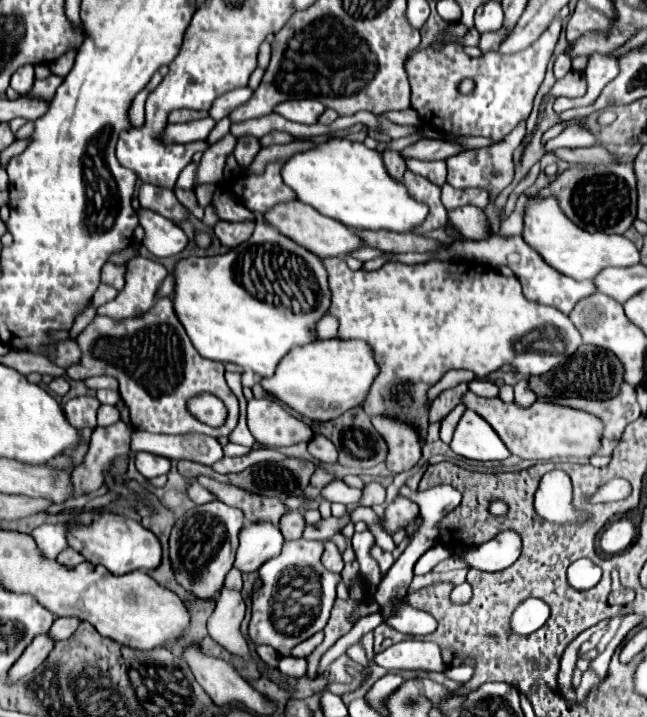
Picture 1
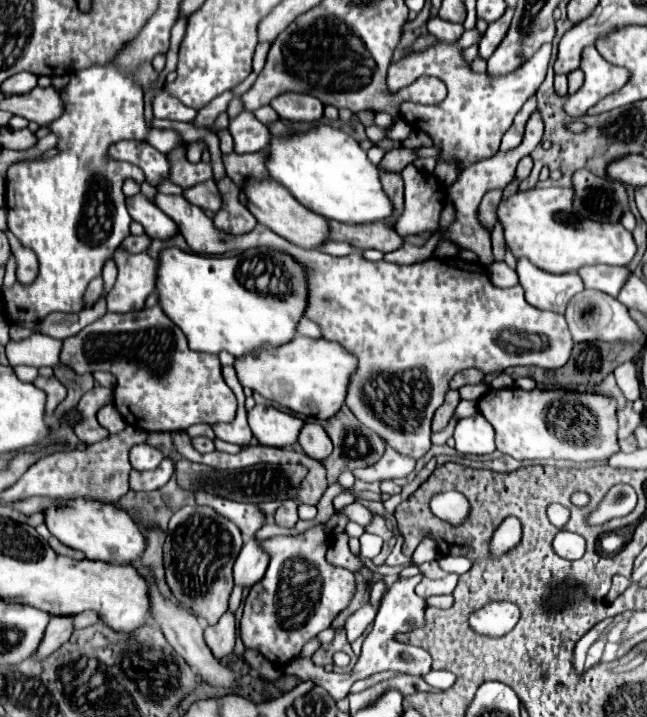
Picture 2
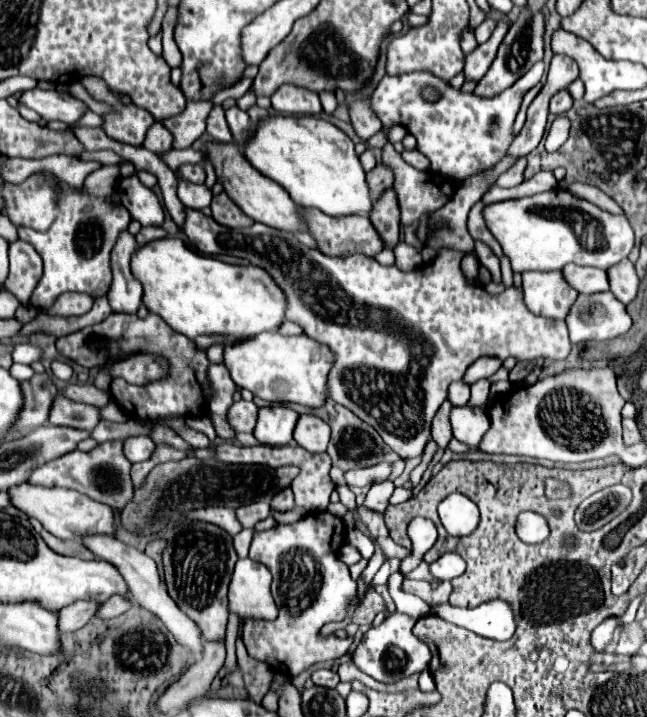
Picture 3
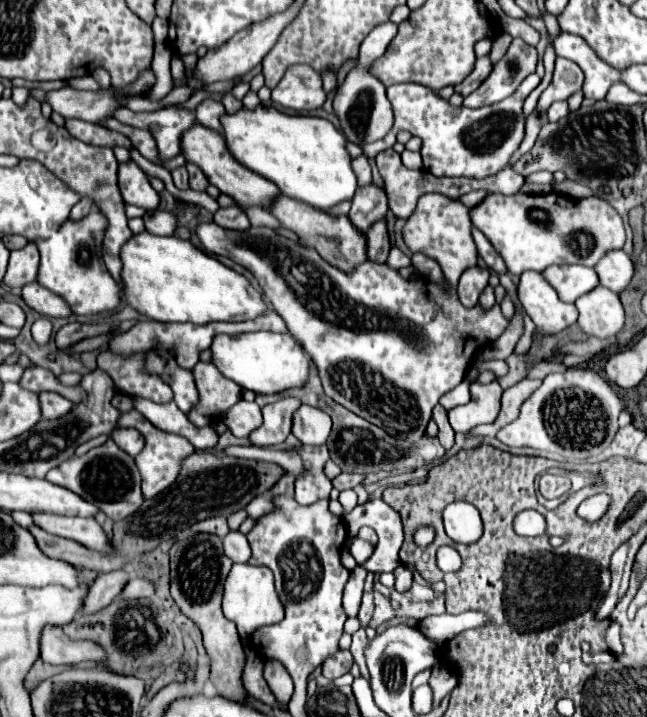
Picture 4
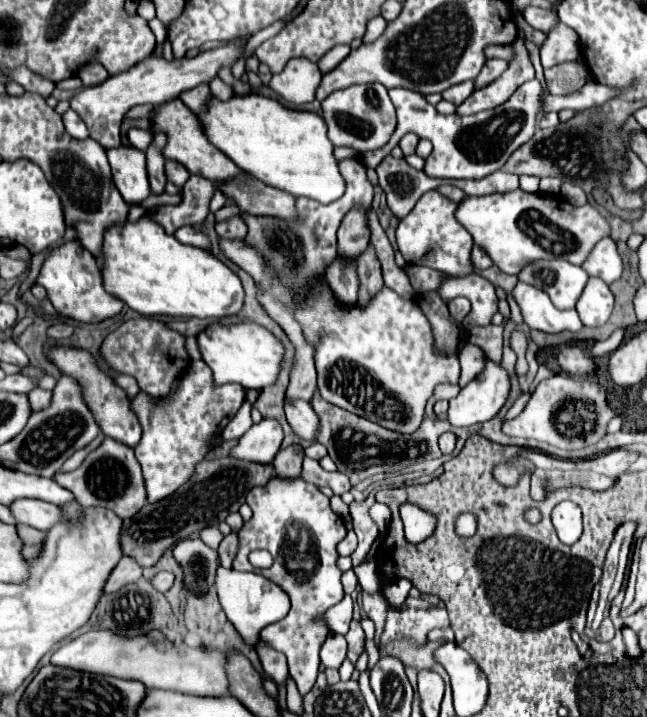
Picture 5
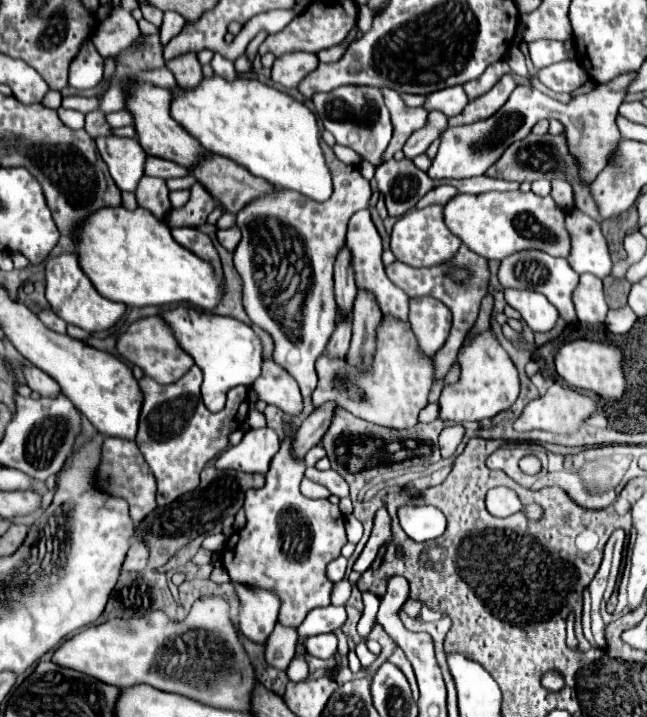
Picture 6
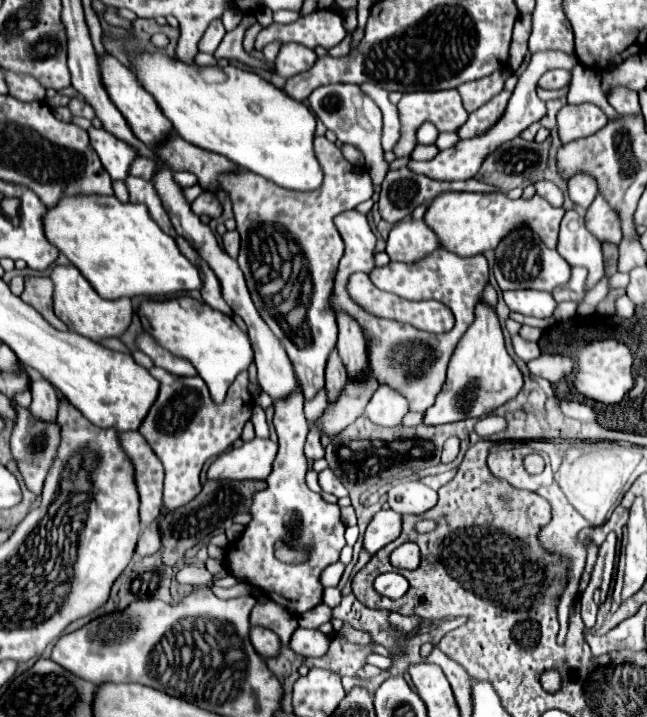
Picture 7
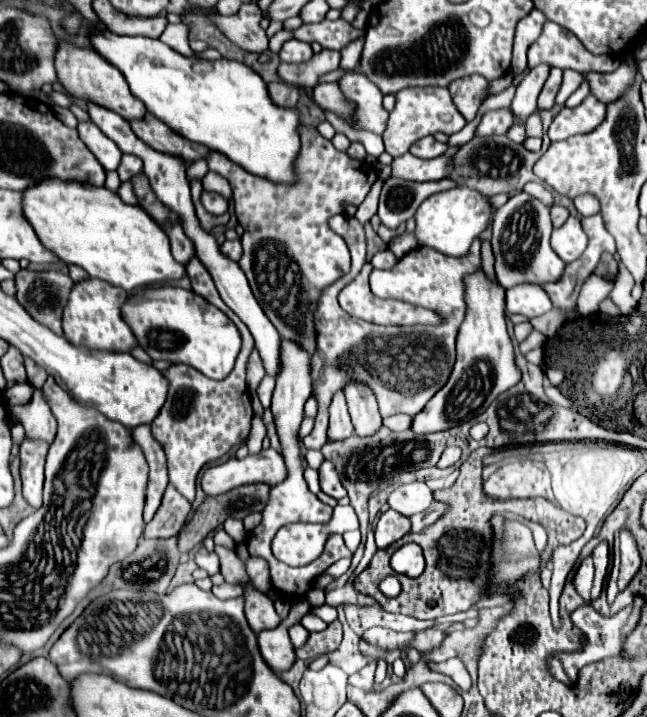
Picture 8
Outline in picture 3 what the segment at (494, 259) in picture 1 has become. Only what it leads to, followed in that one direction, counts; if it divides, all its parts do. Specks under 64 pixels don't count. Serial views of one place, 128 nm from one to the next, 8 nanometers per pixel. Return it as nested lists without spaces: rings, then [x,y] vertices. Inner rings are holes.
[[[524,272],[522,288],[526,308],[536,316],[554,320],[564,320],[578,296],[560,272]]]

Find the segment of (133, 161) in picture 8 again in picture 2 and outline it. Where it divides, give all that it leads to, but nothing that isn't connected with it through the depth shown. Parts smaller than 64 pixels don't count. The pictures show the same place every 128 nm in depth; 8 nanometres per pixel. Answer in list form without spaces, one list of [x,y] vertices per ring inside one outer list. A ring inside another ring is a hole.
[[[214,180],[190,186],[190,188],[182,190],[182,194],[190,204],[194,204],[202,210],[212,210],[212,212],[220,210],[220,192],[218,192]]]

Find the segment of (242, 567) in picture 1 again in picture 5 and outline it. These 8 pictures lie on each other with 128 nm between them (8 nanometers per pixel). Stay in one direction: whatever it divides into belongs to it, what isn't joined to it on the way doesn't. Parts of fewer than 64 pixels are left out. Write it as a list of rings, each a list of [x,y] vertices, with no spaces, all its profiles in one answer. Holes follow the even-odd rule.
[[[219,566],[216,570],[215,585],[220,604],[222,604],[228,620],[234,624],[234,628],[240,632],[240,636],[244,638],[246,644],[256,644],[260,638],[260,630],[276,620],[282,620],[290,610],[288,594],[280,586],[276,586],[274,582],[266,580],[260,574],[236,572],[236,570],[226,570]]]

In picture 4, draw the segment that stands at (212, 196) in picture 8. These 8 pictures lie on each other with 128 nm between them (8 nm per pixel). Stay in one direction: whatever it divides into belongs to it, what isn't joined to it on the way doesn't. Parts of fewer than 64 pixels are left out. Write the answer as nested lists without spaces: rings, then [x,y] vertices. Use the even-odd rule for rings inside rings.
[[[186,164],[188,172],[190,172],[190,190],[206,190],[210,186],[208,178],[204,176],[204,172],[200,172],[198,168],[194,168],[192,164]],[[155,210],[145,213],[143,216],[145,229],[152,234],[160,236],[172,236],[177,228],[177,220],[174,212]]]

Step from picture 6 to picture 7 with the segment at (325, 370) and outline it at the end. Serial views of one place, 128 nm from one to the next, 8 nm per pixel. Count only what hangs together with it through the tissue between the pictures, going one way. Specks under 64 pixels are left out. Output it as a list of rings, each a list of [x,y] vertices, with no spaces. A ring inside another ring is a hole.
[[[380,386],[366,406],[366,416],[380,426],[398,426],[408,412],[408,402],[400,392],[392,392],[388,386]],[[322,390],[314,400],[306,400],[306,404],[304,404],[308,424],[314,426],[314,422],[324,414],[324,410],[326,410],[326,396],[324,396],[324,390]]]

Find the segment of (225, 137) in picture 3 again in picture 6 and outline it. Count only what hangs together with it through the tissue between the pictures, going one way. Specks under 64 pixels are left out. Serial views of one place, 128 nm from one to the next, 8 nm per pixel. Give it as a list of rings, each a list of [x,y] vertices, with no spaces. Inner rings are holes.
[[[188,52],[184,56],[176,56],[166,62],[168,70],[174,74],[176,82],[182,88],[194,88],[202,80],[202,70],[196,52]]]

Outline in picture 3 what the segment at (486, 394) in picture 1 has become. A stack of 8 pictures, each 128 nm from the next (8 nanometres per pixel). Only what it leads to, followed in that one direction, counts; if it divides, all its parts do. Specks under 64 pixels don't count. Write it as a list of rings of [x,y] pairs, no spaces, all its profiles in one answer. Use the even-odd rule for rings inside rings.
[[[452,382],[448,388],[448,400],[454,406],[464,406],[470,400],[470,386],[466,382]]]

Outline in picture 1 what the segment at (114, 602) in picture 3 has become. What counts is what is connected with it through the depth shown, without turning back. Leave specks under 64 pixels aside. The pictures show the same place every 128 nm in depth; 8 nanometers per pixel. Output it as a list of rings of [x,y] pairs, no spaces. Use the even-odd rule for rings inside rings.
[[[56,618],[48,634],[58,642],[58,640],[64,640],[64,638],[70,638],[76,632],[78,626],[80,626],[78,618]]]

